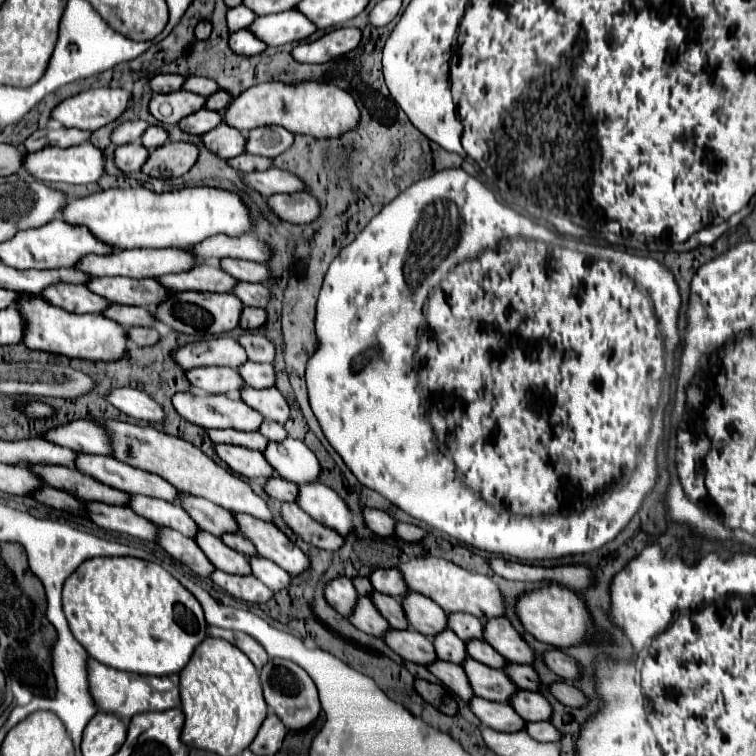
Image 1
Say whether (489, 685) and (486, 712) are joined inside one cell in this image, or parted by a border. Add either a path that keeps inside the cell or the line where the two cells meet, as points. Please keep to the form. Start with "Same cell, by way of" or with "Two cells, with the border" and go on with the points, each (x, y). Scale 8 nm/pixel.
Two cells, with the border (475, 696), (483, 697), (488, 701), (495, 701), (501, 704), (510, 704)

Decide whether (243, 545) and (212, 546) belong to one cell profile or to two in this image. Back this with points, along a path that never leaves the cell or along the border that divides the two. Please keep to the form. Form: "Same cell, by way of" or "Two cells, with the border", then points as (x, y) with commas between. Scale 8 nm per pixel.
Two cells, with the border (221, 538), (228, 547), (250, 558)

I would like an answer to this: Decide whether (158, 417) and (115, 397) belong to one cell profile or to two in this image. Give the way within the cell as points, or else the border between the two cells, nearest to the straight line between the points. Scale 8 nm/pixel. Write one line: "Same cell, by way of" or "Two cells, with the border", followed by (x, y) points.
Same cell, by way of (137, 409)

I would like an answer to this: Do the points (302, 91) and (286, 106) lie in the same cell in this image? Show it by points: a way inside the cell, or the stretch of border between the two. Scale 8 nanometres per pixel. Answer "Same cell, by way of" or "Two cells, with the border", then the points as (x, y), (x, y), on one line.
Same cell, by way of (296, 102)

